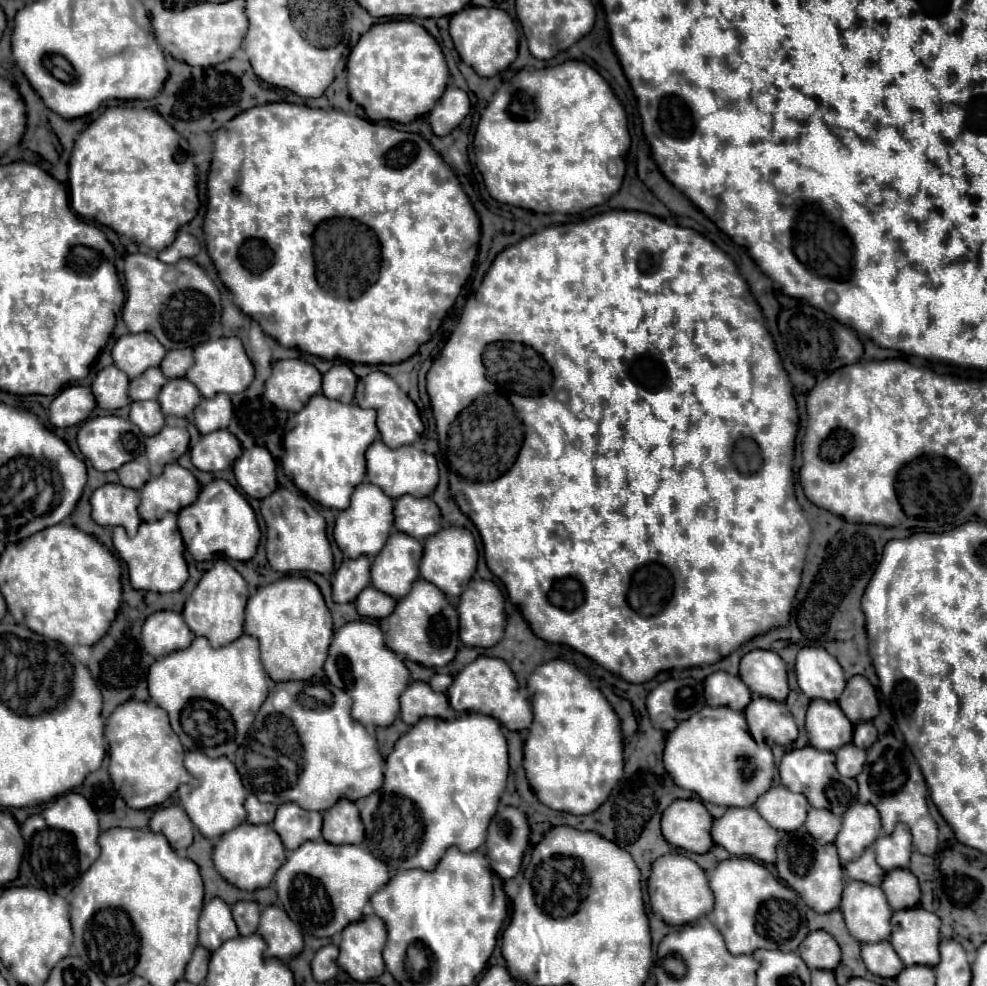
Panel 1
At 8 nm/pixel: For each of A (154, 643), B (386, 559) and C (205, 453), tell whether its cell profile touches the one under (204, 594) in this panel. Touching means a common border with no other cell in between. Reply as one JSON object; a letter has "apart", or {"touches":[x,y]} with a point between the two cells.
{"A":{"touches":[187,624]},"B":"apart","C":"apart"}

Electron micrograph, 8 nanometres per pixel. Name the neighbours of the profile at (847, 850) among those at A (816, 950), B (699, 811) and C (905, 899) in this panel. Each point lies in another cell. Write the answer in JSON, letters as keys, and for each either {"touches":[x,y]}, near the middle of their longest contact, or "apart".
{"A":"apart","B":"apart","C":"apart"}

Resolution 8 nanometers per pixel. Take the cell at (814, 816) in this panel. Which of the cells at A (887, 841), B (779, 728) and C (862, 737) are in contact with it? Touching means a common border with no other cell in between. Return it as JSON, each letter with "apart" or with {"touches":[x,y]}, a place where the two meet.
{"A":"apart","B":"apart","C":"apart"}

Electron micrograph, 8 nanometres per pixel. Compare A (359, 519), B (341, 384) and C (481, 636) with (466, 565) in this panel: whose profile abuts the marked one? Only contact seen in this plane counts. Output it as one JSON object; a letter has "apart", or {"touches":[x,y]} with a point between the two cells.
{"A":"apart","B":"apart","C":{"touches":[465,588]}}

